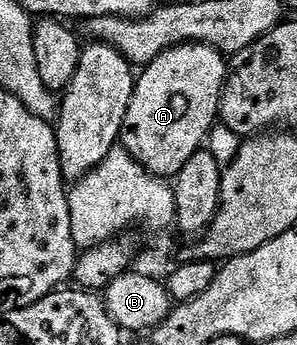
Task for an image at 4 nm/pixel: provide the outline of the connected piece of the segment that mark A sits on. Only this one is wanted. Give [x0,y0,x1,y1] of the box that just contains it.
[120,43,227,177]

